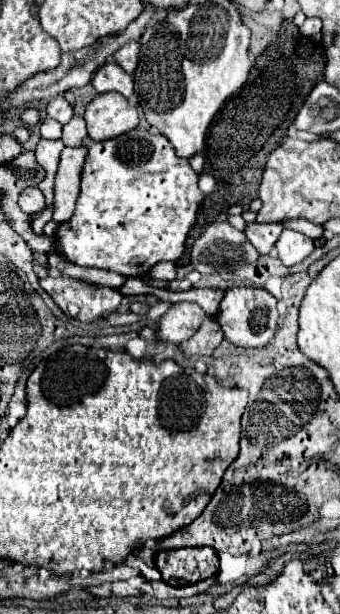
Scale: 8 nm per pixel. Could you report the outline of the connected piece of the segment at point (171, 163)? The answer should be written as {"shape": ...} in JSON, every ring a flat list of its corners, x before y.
{"shape":[[131,130,101,144,87,144,89,156,81,174,81,196,73,220,61,224,55,246,77,266,91,266,111,270,123,276,145,276,151,266,161,260,179,260,185,250,185,238,195,224,197,208,203,192,197,186,197,174,185,158,175,154,171,142,155,130]]}

